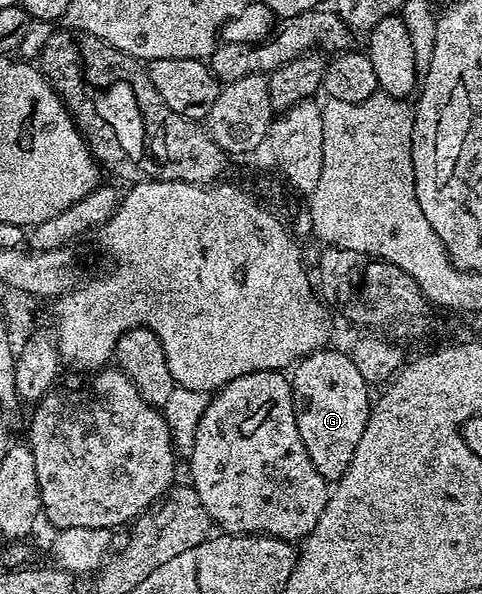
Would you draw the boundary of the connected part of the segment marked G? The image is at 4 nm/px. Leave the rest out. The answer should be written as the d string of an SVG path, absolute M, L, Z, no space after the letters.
M327 346L298 361L293 365L289 382L294 391L294 413L296 426L300 430L300 442L304 442L304 450L308 450L308 458L312 458L312 466L316 466L318 473L328 482L337 482L348 470L352 454L356 454L356 446L360 446L364 426L368 426L372 407L371 385L367 384L364 374L356 370L353 355L346 353L345 356L337 352L334 346Z

